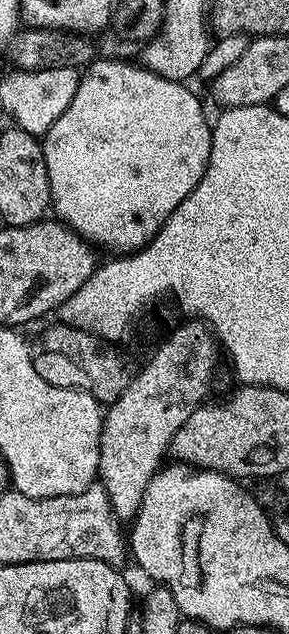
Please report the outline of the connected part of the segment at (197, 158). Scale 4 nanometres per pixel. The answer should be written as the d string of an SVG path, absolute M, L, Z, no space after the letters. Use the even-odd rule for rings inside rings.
M96 58L82 72L79 88L65 113L61 113L58 121L47 130L45 138L42 140L43 152L45 153L45 165L49 169L49 185L51 186L51 205L54 214L63 223L71 227L81 238L96 248L108 247L111 253L130 253L139 251L151 240L154 235L165 225L169 213L189 197L189 193L201 181L201 177L207 168L209 153L211 152L211 128L212 124L207 123L207 115L203 112L203 107L199 104L199 99L190 91L190 86L161 79L157 73L153 73L148 67L135 63L122 63L119 59Z

